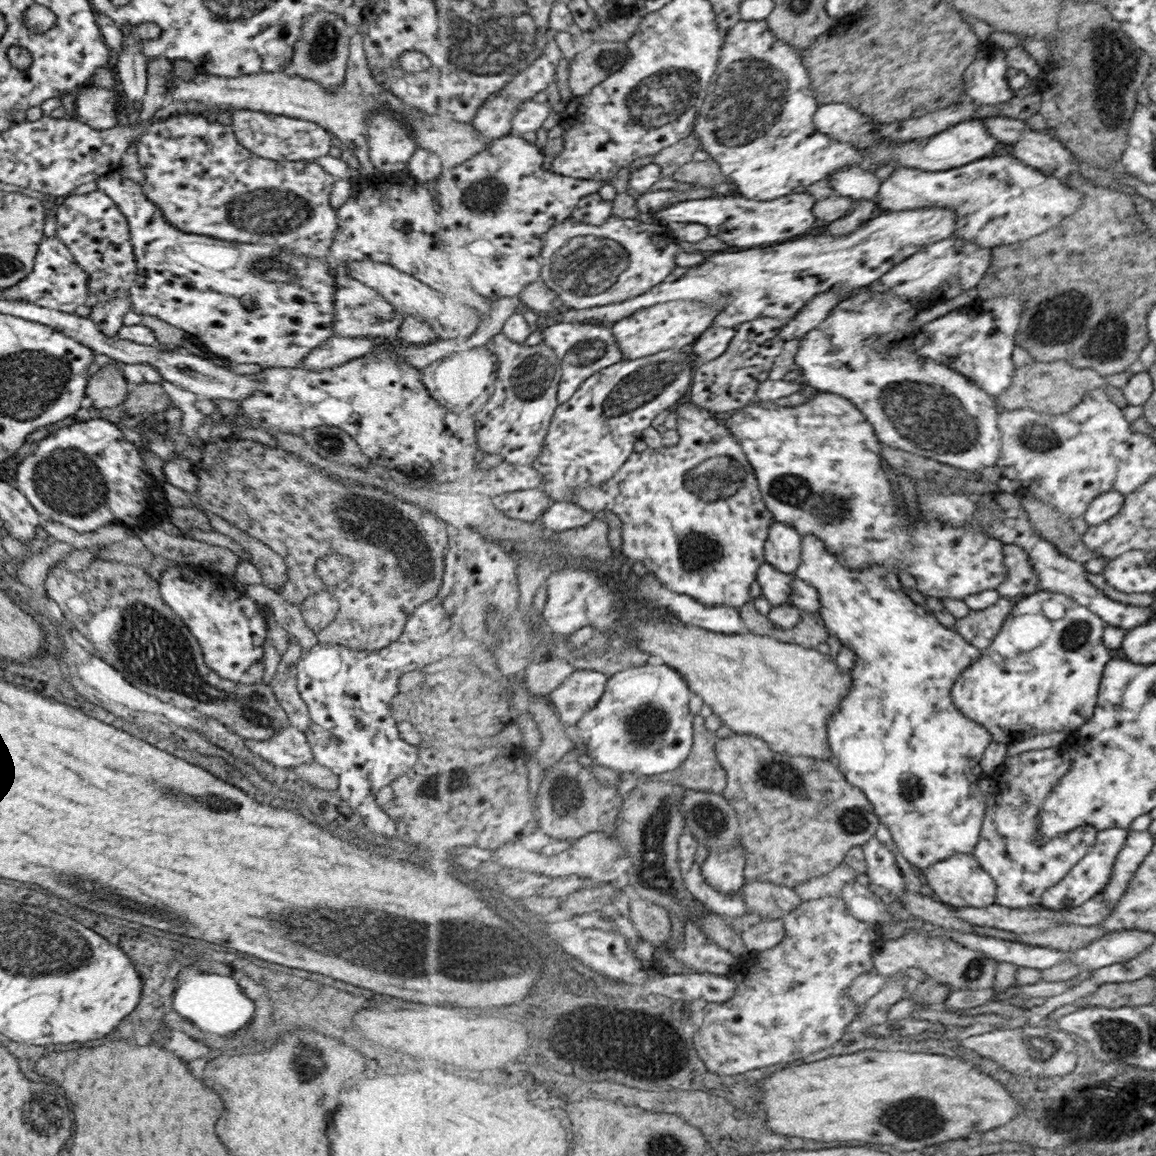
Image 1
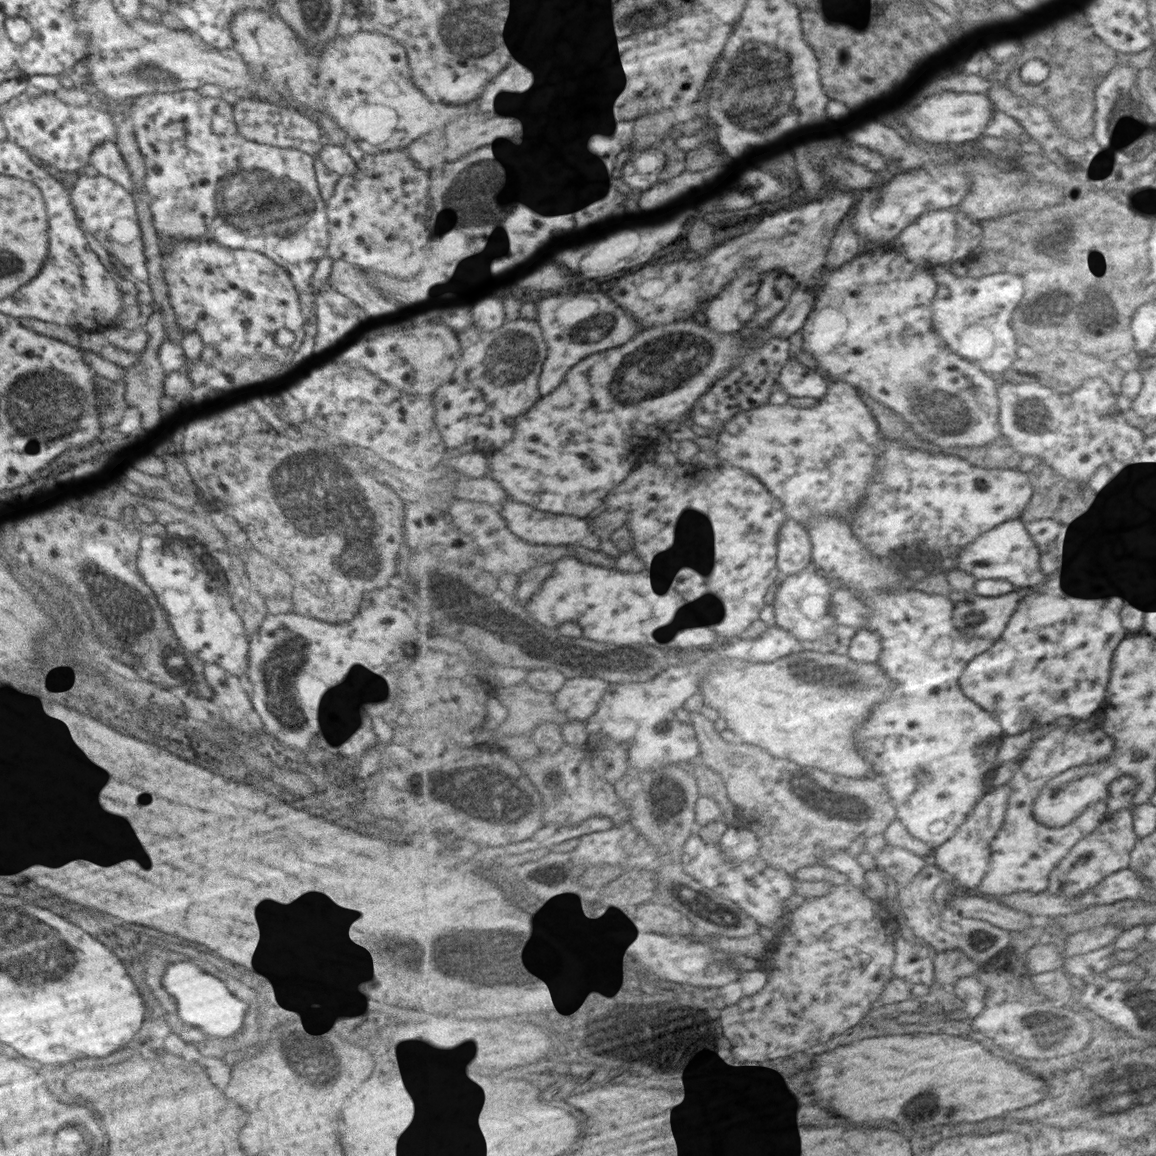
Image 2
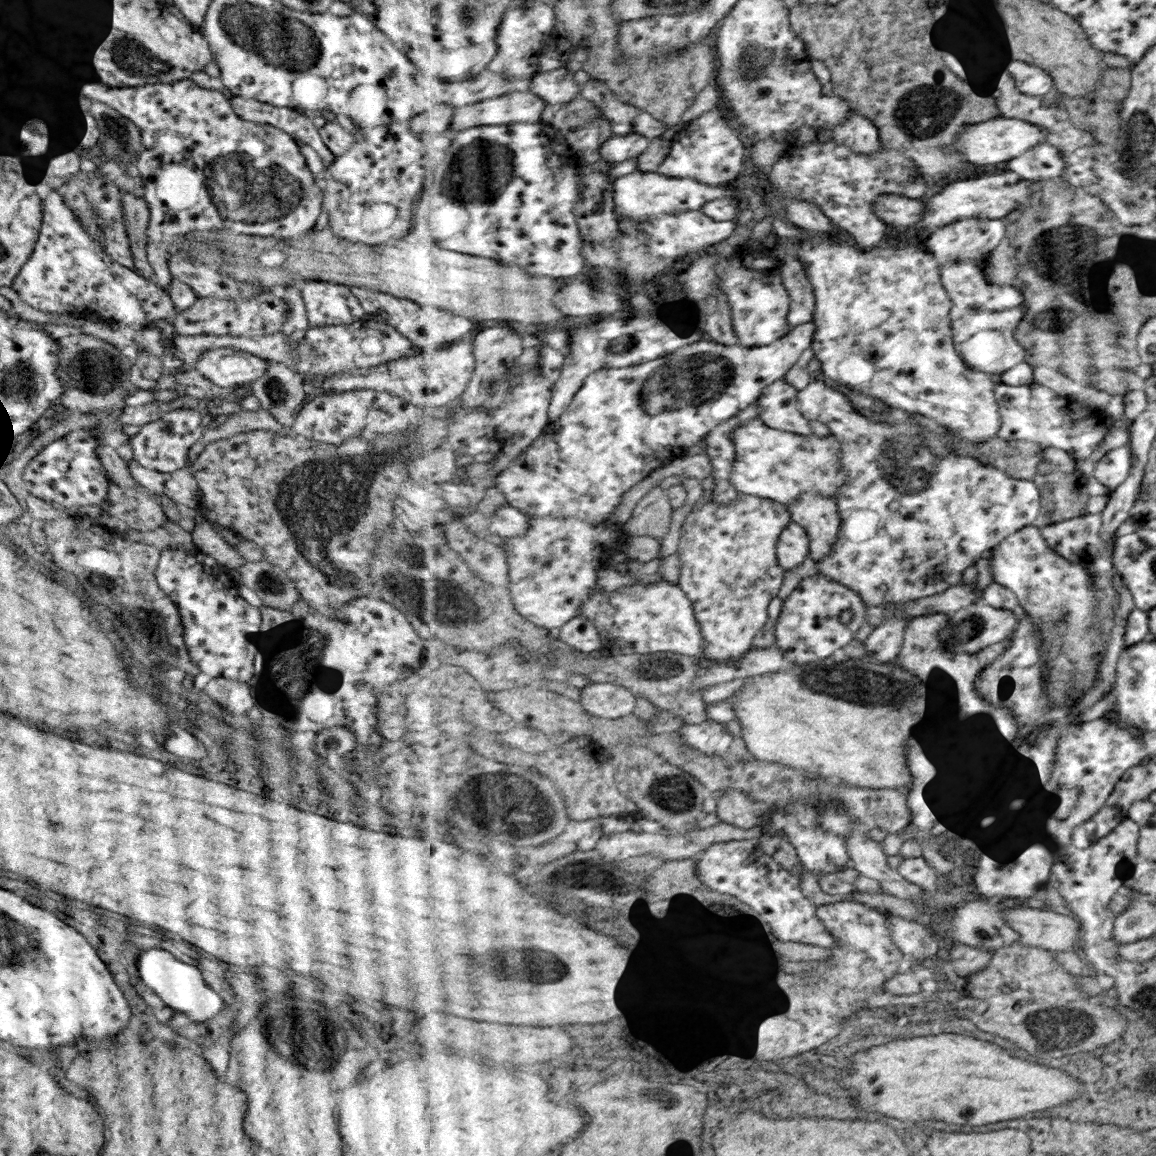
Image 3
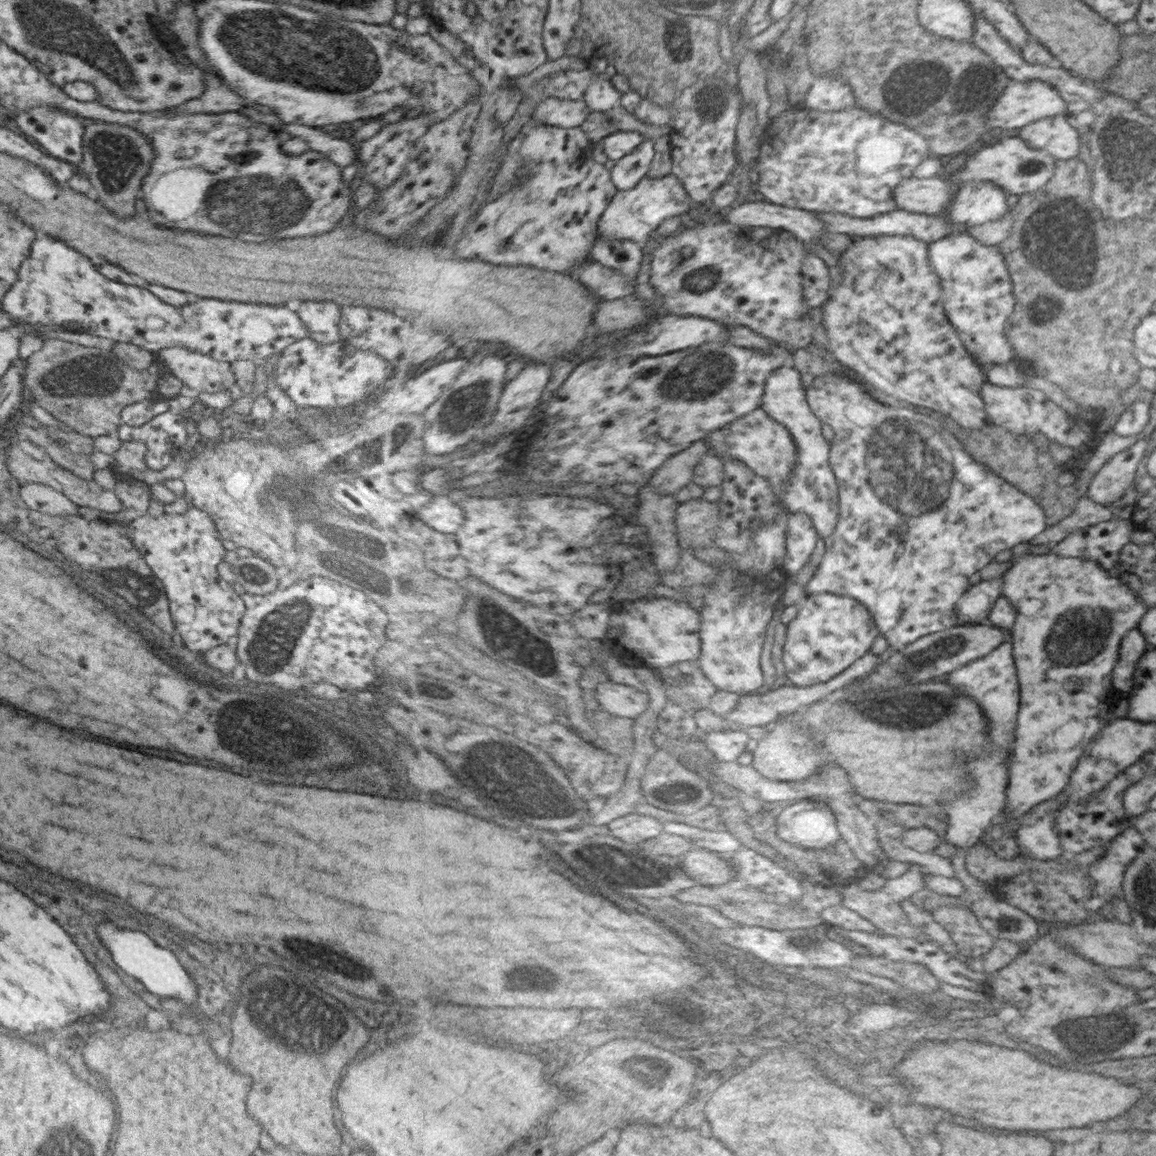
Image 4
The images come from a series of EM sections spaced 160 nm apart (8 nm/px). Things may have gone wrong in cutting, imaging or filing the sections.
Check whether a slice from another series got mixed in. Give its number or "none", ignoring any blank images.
none

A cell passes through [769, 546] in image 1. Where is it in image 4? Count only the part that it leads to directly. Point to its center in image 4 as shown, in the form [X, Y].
[802, 536]

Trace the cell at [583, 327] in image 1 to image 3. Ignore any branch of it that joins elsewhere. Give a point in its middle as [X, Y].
[613, 344]

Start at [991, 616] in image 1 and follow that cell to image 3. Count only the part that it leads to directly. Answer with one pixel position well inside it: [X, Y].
[970, 631]

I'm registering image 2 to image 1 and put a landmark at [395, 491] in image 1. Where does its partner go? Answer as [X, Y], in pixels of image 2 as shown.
[351, 474]

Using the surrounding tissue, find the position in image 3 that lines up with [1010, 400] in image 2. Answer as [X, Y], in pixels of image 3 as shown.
[1014, 409]

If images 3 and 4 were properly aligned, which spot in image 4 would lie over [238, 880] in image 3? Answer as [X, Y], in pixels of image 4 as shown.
[234, 865]

